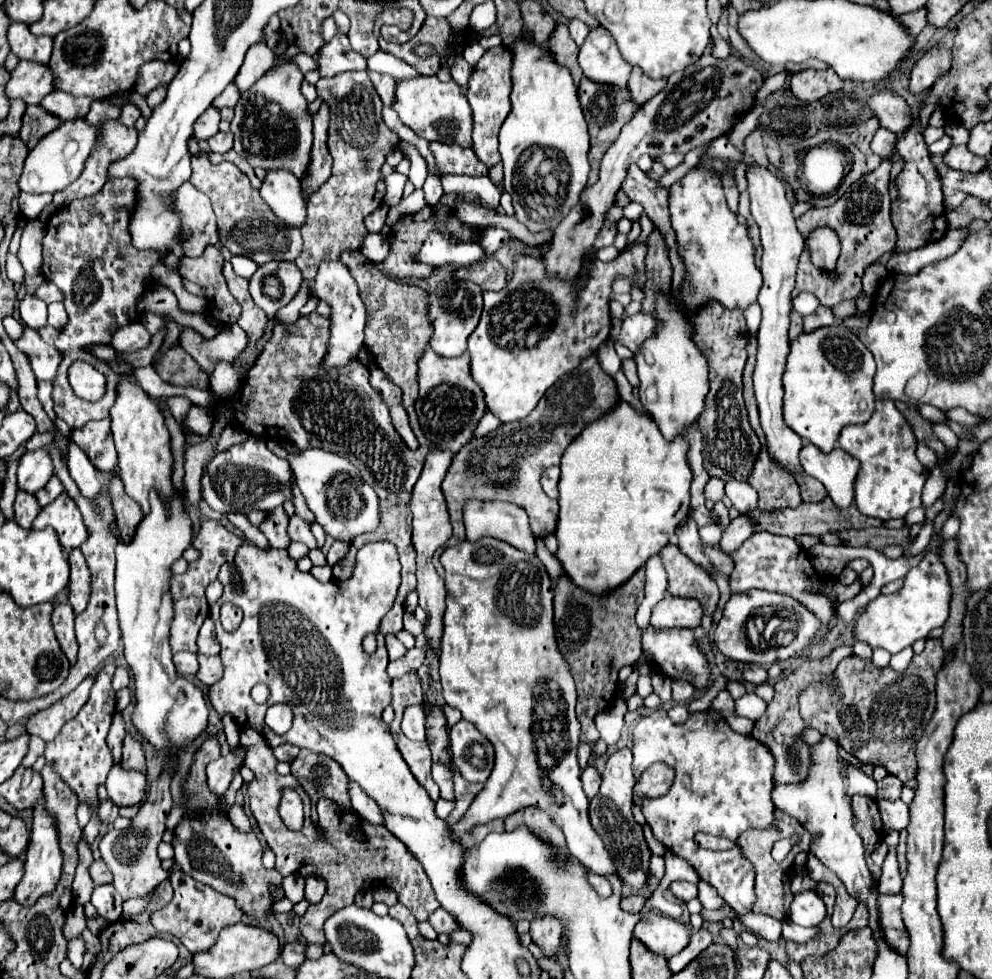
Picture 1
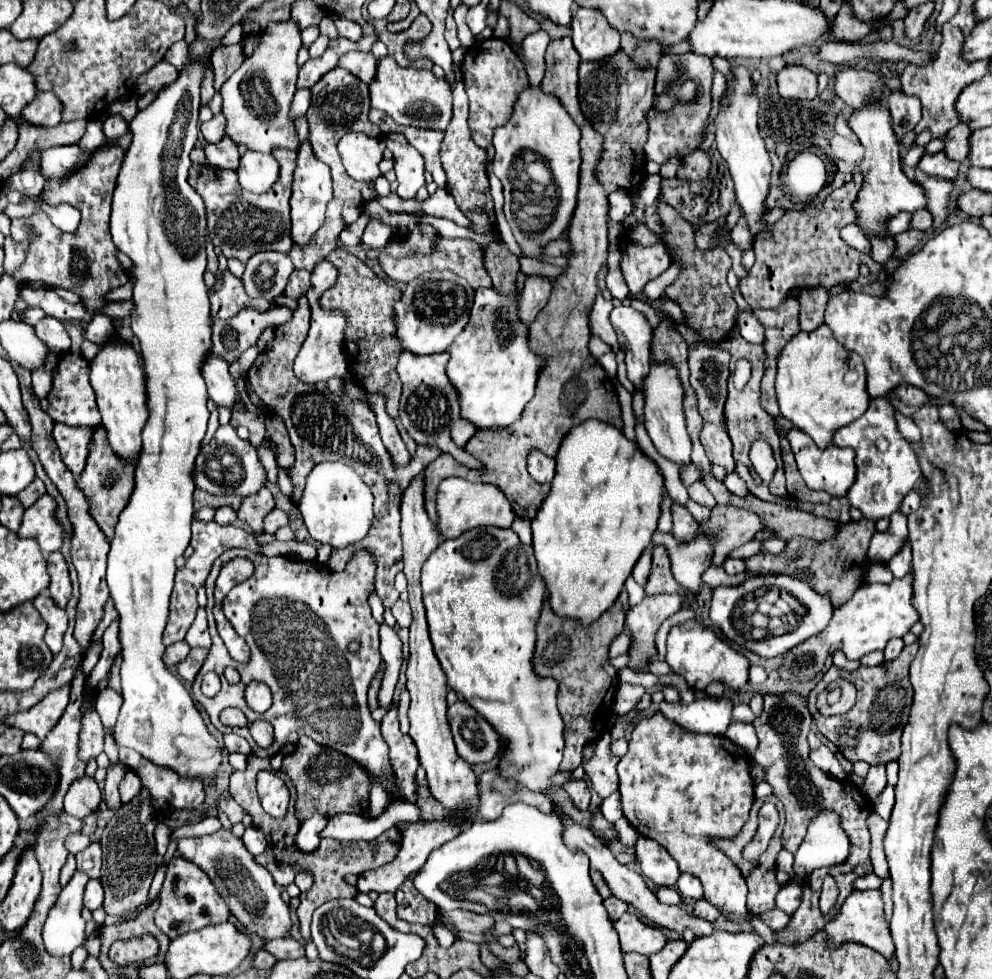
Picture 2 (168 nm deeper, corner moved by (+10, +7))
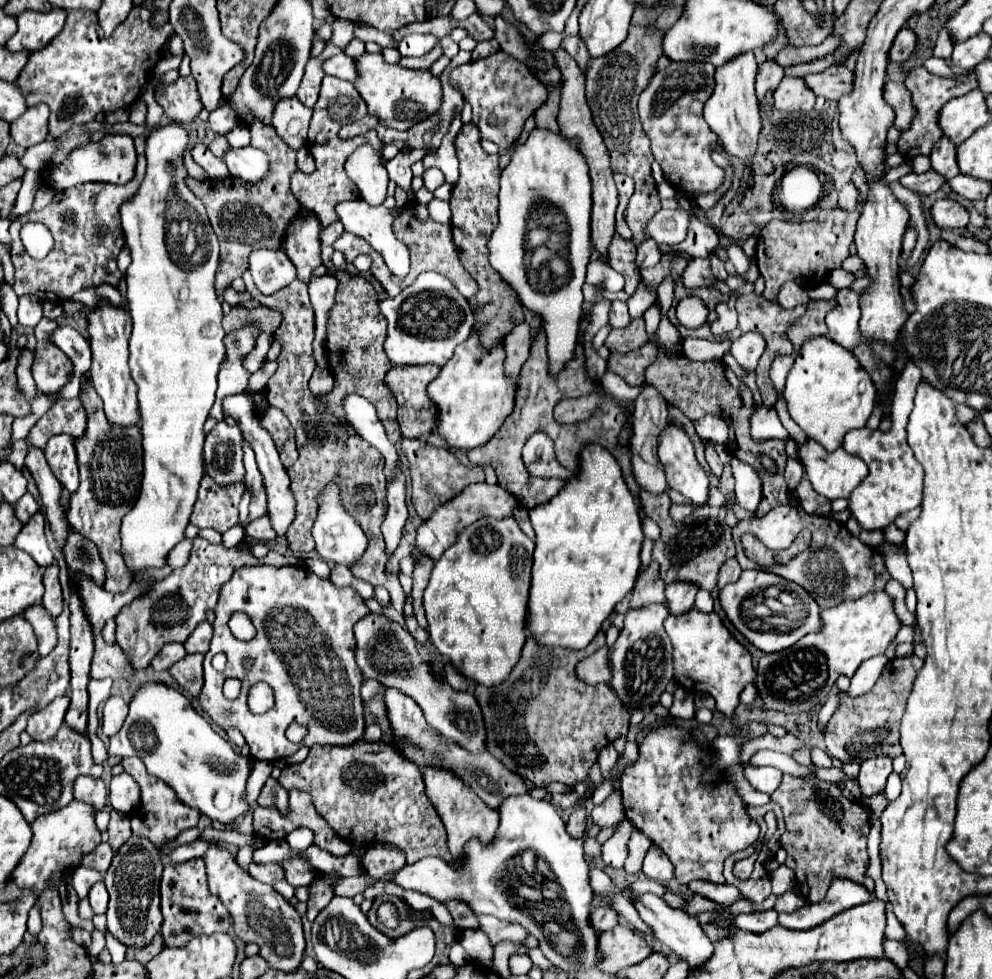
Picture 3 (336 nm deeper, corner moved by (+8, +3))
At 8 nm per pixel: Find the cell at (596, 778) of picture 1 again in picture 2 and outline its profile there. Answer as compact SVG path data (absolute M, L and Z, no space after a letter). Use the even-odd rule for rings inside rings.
M571 781L571 783L565 783L565 791L569 793L573 805L579 809L579 811L585 811L589 807L589 789L587 789L587 783L585 781Z

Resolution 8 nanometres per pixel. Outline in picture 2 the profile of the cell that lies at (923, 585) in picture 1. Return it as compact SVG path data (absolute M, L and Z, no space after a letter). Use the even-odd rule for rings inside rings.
M913 575L895 579L889 585L863 583L847 603L833 607L831 623L823 633L803 641L803 645L795 645L795 649L789 649L787 655L783 655L779 677L787 683L807 683L825 673L827 653L841 649L847 659L861 659L871 651L883 651L891 637L903 637L911 629L911 625L919 621L919 615L911 605L911 583Z

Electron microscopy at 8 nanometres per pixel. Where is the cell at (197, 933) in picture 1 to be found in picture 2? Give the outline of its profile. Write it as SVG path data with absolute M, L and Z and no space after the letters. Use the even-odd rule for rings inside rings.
M173 857L169 861L167 877L157 895L157 901L159 901L159 907L155 911L155 925L169 939L173 939L181 933L187 933L187 931L197 931L211 923L223 923L231 915L227 903L223 901L223 897L219 897L215 885L207 877L207 873L203 873L203 869L199 869L195 863L191 863L183 857Z

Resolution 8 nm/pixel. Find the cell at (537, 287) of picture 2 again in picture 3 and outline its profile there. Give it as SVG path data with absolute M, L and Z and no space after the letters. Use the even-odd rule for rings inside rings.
M525 321L513 327L513 331L505 337L505 351L507 351L507 373L511 377L517 377L521 371L521 365L529 357L531 347L531 331Z

